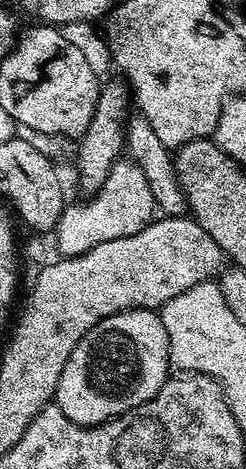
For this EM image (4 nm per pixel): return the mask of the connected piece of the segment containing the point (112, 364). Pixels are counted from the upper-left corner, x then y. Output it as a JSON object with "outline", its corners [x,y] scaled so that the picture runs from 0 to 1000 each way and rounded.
{"outline":[[[508,659],[500,667],[390,689],[390,697],[374,697],[374,706],[358,706],[341,723],[309,731],[309,748],[293,748],[276,774],[260,774],[236,832],[220,836],[220,855],[244,876],[260,876],[276,893],[293,893],[293,902],[341,908],[419,906],[459,889],[492,889],[520,874],[602,859],[642,840],[695,795],[683,706],[667,706],[654,674],[618,659]]]}

